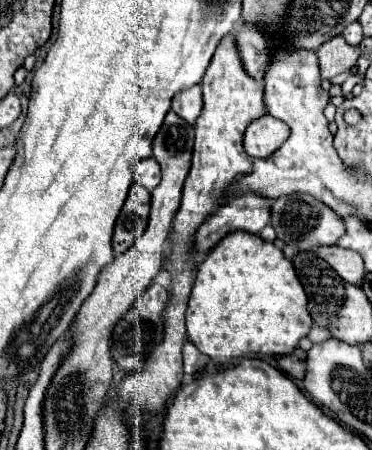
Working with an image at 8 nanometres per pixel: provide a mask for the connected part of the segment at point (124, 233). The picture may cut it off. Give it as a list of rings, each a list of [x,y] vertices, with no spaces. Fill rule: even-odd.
[[[133,183],[127,201],[121,207],[121,213],[115,221],[115,231],[113,231],[115,255],[125,253],[143,235],[149,219],[149,201],[151,193],[145,187]]]

